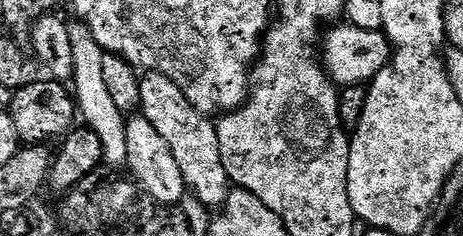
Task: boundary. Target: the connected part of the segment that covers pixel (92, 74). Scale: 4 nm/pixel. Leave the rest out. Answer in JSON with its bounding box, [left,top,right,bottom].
[70,21,128,164]

